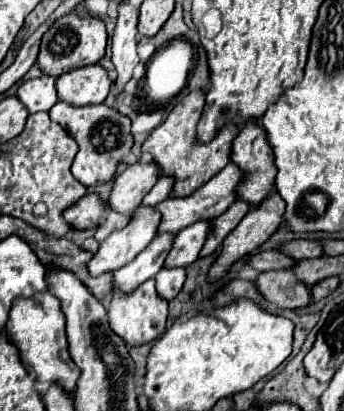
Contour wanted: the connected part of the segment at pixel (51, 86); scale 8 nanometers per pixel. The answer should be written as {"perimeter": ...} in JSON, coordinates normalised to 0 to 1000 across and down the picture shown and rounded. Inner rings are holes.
{"perimeter":[[[113,185],[96,195],[78,195],[49,219],[55,243],[78,258],[78,268],[96,273],[137,273],[154,253],[166,253],[166,219],[160,219],[160,190],[154,185]]]}

